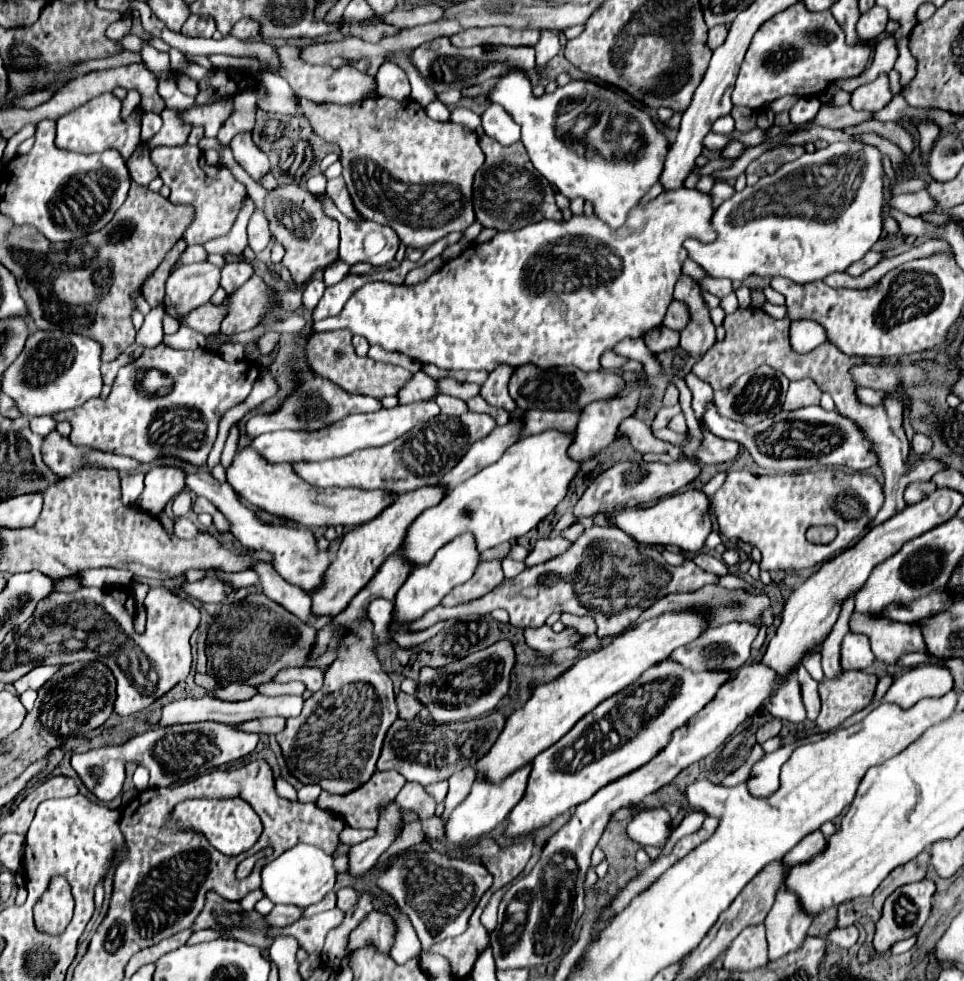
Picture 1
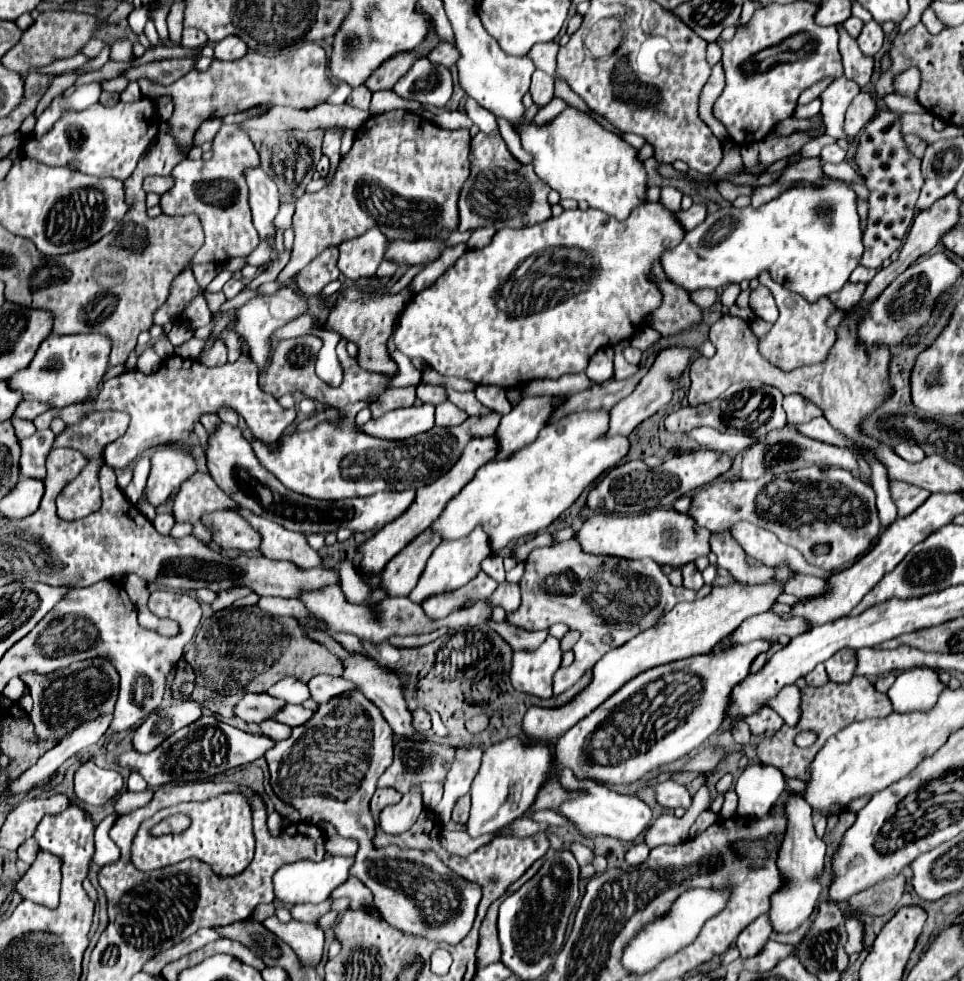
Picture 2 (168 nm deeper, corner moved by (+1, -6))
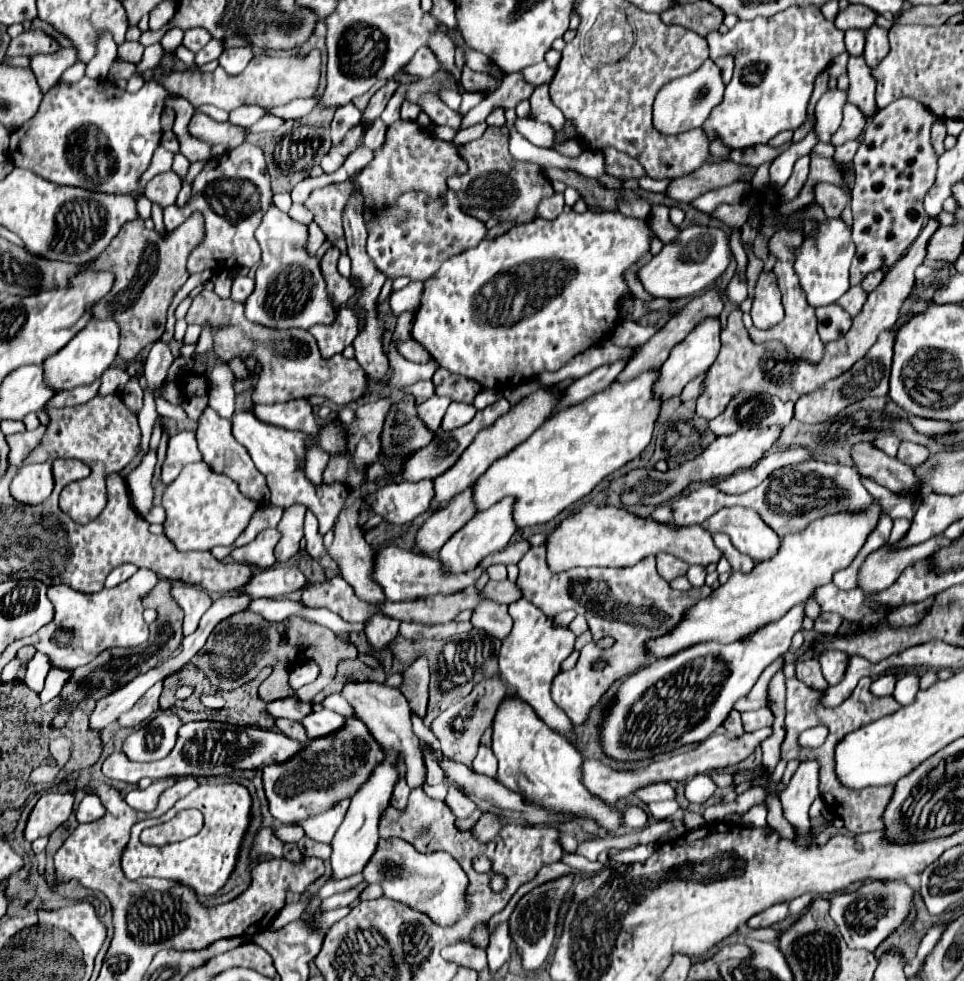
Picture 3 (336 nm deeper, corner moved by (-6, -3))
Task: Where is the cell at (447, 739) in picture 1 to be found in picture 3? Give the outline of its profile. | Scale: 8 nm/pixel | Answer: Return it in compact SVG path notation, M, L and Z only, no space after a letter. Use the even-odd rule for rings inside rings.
M401 778L401 782L397 782L395 790L393 790L393 798L391 798L391 806L397 810L405 810L407 808L407 782L405 778Z

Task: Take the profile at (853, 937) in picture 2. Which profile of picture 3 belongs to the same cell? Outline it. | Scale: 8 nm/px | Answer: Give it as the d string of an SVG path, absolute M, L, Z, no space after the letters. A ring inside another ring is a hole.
M867 880L855 892L843 892L829 898L829 916L837 924L849 948L863 948L873 952L907 918L913 896L915 890L907 886L903 880Z

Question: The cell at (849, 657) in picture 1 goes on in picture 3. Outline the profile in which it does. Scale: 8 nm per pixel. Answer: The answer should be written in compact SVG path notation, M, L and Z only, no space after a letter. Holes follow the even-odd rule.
M829 650L819 656L821 672L823 672L823 678L827 680L827 684L837 684L841 680L841 674L845 674L845 658L847 658L847 654L839 652L839 650Z

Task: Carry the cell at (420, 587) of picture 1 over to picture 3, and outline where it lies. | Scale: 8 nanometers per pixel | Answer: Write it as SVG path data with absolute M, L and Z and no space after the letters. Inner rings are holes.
M503 498L499 500L497 504L493 504L491 508L483 510L483 512L477 512L461 530L457 530L449 540L447 544L441 548L439 552L439 560L443 562L443 566L447 566L449 570L453 572L465 572L465 570L473 570L485 556L493 554L493 552L499 552L503 550L511 536L515 534L517 530L517 524L513 520L513 504L515 504L515 498Z

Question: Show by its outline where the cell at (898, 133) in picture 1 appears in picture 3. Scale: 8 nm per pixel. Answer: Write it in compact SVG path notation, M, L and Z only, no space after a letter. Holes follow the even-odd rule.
M937 120L931 128L931 142L937 150L937 154L943 154L945 152L945 146L943 146L943 140L947 136L947 128L945 128L945 122L943 120Z

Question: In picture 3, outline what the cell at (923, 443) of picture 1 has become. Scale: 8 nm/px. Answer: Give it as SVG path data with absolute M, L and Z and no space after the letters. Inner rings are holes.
M901 442L899 452L897 452L897 460L901 460L903 464L909 464L913 468L921 466L927 458L929 458L929 450L925 446L919 446L913 442Z

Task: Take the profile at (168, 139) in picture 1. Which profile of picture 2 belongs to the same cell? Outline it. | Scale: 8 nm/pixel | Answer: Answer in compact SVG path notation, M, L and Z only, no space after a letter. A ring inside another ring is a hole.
M306 41L304 45L288 51L288 53L278 53L274 57L262 55L258 51L248 51L242 59L234 59L234 61L214 61L210 65L208 71L198 71L192 69L190 73L186 73L184 77L180 77L176 83L168 85L168 87L160 87L154 85L150 81L142 81L140 89L146 97L154 99L158 95L170 95L174 101L174 113L168 121L168 133L174 137L176 145L180 149L188 149L192 143L192 137L196 133L196 129L202 125L202 121L206 119L214 119L214 117L226 117L230 113L238 113L238 111L246 111L250 107L262 105L262 103L272 103L272 105L290 105L296 109L310 109L316 107L320 101L324 101L324 97L332 95L336 91L336 87L332 85L330 77L328 77L328 59L326 53L320 45Z

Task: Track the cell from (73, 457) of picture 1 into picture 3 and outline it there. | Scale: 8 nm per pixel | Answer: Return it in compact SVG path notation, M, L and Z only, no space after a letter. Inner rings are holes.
M39 426L33 432L19 432L19 434L11 434L7 436L7 444L9 444L9 464L21 464L25 460L25 456L41 442L45 434L45 426Z

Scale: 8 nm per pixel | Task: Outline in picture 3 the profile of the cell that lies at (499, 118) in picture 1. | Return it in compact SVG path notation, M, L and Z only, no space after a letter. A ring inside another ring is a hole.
M439 90L439 100L445 102L451 110L457 110L461 104L461 96L457 94L457 90Z

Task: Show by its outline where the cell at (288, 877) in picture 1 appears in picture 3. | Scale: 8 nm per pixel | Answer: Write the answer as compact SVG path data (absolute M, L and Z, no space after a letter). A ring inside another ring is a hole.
M381 746L383 752L383 760L373 768L371 776L361 784L361 788L357 790L357 794L351 798L351 806L343 818L343 824L339 826L335 838L341 840L333 840L331 842L331 866L333 866L333 878L345 878L351 874L361 872L369 858L373 856L377 842L379 842L379 820L383 816L383 812L389 806L391 800L391 792L395 782L399 780L401 772L399 772L399 752Z

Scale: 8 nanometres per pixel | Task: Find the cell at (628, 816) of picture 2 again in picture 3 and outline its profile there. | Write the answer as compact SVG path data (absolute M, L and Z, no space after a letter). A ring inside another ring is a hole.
M517 696L503 698L497 708L491 750L499 762L499 782L509 790L521 792L519 776L525 776L533 784L537 792L535 800L541 802L541 806L549 806L551 810L565 810L567 814L581 814L587 824L593 824L595 830L605 832L617 830L619 824L627 824L629 828L643 828L647 824L647 814L641 808L629 806L625 812L619 812L597 800L597 796L589 794L585 786L581 786L581 754L573 744L549 730L537 718L537 714L533 714L533 708Z

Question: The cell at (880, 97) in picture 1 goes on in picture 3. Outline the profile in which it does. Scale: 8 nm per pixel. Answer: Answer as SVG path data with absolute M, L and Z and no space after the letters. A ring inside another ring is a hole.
M845 104L843 108L843 120L839 130L831 136L831 144L833 146L841 146L849 140L857 140L863 134L865 128L865 118L861 118L861 110L857 110L857 106L849 106Z

